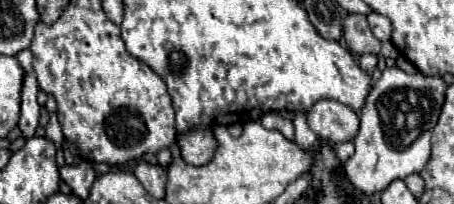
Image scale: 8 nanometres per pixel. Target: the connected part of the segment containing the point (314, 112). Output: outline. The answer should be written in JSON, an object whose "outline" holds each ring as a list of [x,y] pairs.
{"outline":[[[319,100],[307,110],[309,128],[333,144],[351,142],[359,132],[359,116],[335,100]]]}

